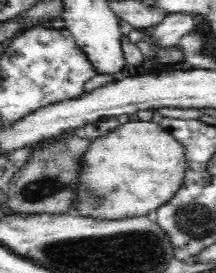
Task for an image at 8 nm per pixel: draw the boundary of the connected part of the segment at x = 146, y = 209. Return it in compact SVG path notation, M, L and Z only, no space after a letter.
M123 119L111 133L94 140L86 153L82 200L75 212L91 217L141 217L171 201L183 185L186 149L158 122Z

